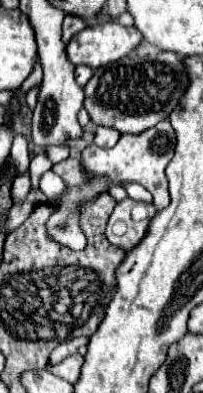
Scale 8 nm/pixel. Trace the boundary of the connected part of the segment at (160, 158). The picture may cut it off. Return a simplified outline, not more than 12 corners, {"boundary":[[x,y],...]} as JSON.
{"boundary":[[169,120],[123,134],[81,160],[113,184],[137,182],[157,210],[169,206],[165,168],[173,158]]}

